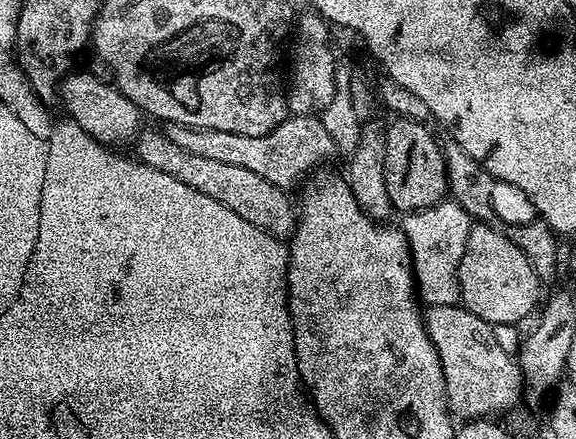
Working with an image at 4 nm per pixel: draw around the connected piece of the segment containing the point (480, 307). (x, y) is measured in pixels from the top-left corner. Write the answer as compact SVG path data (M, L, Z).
M473 224L458 267L462 305L493 327L512 325L537 312L542 284L530 259L495 224Z

